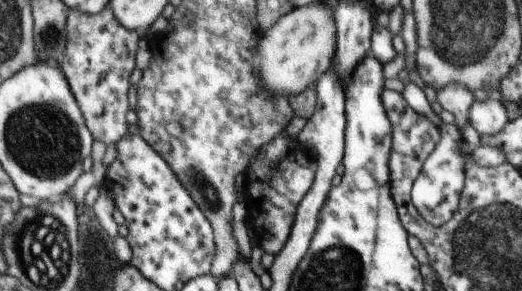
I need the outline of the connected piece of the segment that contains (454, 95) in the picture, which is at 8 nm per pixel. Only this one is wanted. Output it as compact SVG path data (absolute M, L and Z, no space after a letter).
M456 82L446 84L445 88L437 89L435 93L438 105L449 111L454 116L454 125L459 129L467 123L467 111L472 103L472 94L462 85Z

